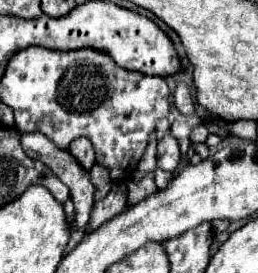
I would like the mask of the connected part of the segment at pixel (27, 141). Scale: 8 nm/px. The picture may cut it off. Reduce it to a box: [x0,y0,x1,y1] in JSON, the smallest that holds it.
[20,132,94,230]

